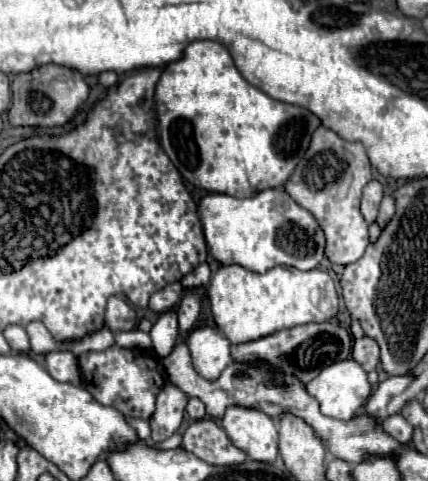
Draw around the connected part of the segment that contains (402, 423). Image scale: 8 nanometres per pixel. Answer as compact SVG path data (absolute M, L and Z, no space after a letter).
M392 415L382 421L382 427L388 435L392 435L400 443L410 443L412 441L412 425L402 415Z

